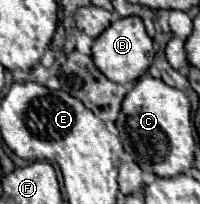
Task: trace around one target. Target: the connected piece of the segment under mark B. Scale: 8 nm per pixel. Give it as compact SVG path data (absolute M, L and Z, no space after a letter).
M128 16L112 22L96 40L92 46L92 60L96 68L112 82L132 86L142 74L146 74L148 66L154 62L154 48L152 40L148 38L144 24L138 16Z

